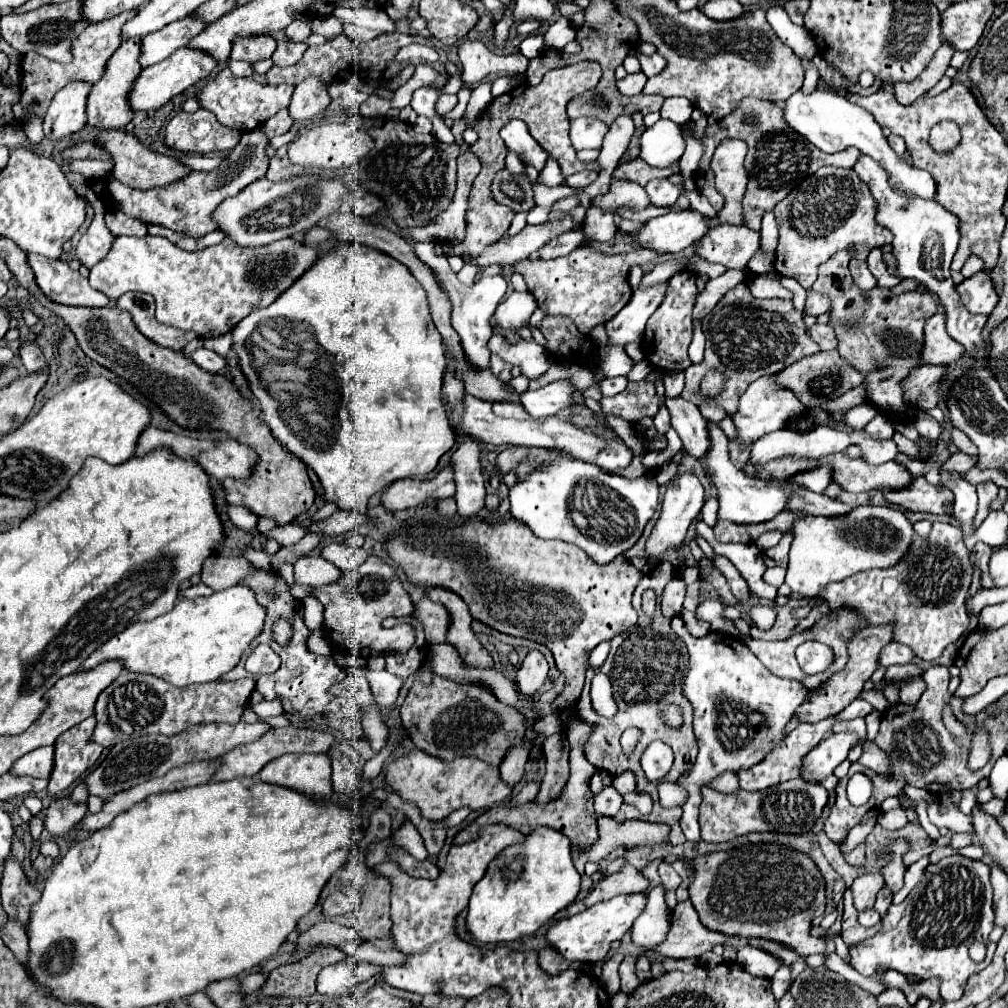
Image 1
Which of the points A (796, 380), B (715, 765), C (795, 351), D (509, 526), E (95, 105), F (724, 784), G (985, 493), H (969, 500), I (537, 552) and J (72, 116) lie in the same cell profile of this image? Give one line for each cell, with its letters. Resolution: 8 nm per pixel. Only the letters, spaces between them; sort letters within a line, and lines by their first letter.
A
B
C
D I
E
F
G
H
J

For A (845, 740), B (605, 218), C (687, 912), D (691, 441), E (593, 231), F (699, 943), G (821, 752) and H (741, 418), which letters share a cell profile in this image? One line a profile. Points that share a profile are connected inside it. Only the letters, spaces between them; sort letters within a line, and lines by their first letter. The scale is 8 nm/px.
A G
B E
C F
D
H

